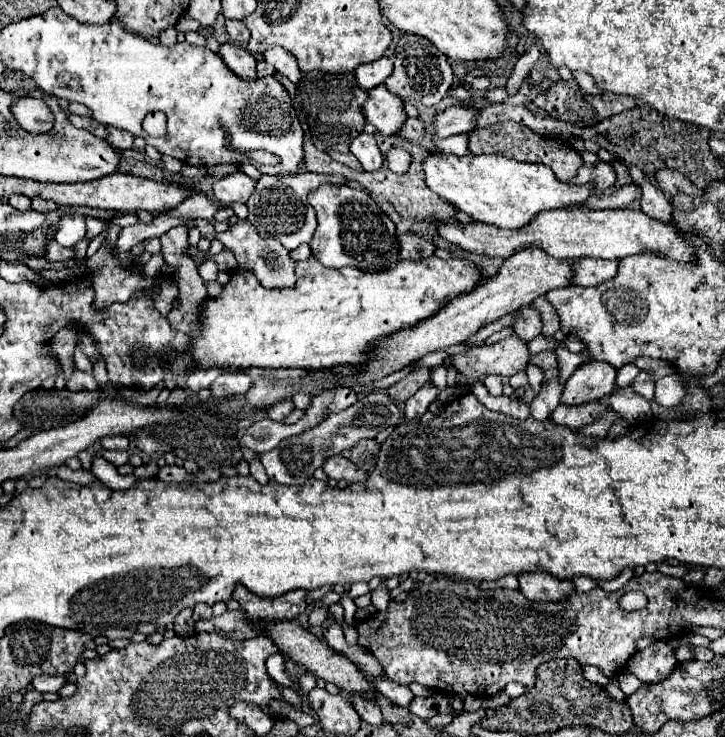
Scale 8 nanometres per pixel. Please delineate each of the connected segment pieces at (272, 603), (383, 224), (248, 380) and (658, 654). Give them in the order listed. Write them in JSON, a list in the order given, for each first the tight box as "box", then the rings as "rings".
[{"box":[233,586,305,622],"rings":[[[237,586],[233,592],[233,598],[241,604],[245,614],[251,620],[269,620],[269,622],[279,622],[279,620],[295,620],[301,612],[305,612],[305,590],[295,590],[287,592],[279,598],[259,598],[251,594],[245,586]]]},{"box":[309,184,401,272],"rings":[[[321,184],[309,194],[309,200],[317,212],[317,230],[309,246],[323,266],[353,266],[365,272],[381,272],[401,260],[395,224],[367,192],[345,184]]]},{"box":[209,372,253,396],"rings":[[[225,372],[211,384],[209,390],[215,396],[245,394],[251,388],[251,384],[253,384],[253,378],[247,372]]]},{"box":[627,640,677,684],"rings":[[[655,640],[649,648],[635,652],[633,658],[629,658],[627,670],[635,674],[645,684],[655,684],[667,678],[671,670],[677,666],[675,650],[665,640]]]}]

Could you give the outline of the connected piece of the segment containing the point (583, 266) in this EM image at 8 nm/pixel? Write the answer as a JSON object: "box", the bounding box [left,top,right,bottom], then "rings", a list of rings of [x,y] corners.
{"box":[571,258,617,286],"rings":[[[577,258],[573,264],[571,282],[579,286],[595,286],[607,278],[613,278],[617,272],[617,260],[601,258]]]}

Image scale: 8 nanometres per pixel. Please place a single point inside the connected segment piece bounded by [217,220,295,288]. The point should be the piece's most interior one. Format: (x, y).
(270, 262)

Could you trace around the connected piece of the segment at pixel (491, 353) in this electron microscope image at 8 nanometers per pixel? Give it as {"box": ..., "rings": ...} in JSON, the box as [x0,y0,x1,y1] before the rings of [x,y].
{"box":[451,334,531,380],"rings":[[[511,334],[491,346],[475,346],[465,354],[451,356],[455,368],[467,380],[483,380],[489,374],[513,376],[523,370],[531,354],[527,342],[517,334]]]}

